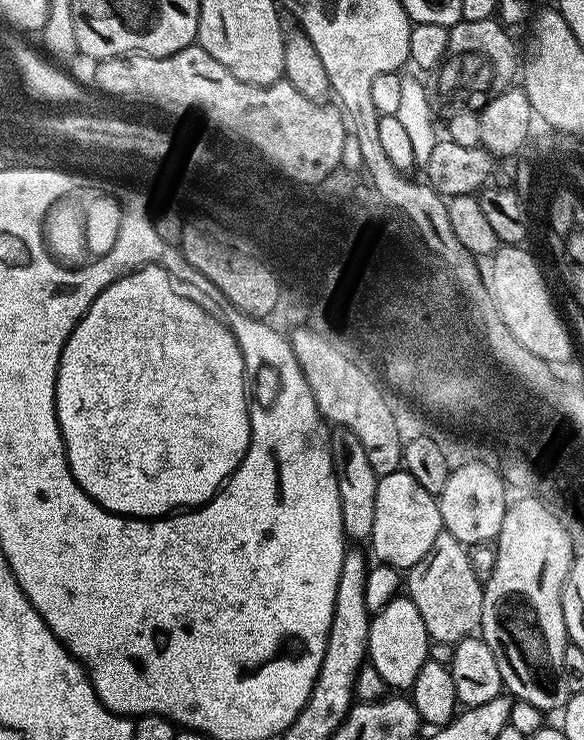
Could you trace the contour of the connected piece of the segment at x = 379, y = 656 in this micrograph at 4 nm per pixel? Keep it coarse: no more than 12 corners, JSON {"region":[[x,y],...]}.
{"region":[[407,594],[372,616],[367,663],[411,689],[430,658],[426,622]]}

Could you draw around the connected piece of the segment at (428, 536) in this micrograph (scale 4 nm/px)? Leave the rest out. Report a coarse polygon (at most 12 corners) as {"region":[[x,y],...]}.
{"region":[[403,471],[378,479],[371,555],[407,570],[442,530],[440,501]]}

